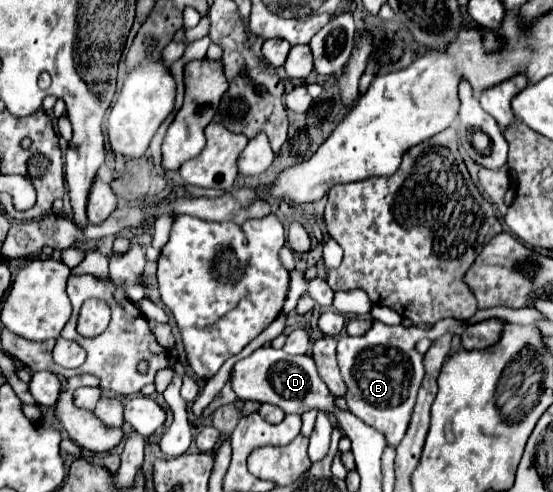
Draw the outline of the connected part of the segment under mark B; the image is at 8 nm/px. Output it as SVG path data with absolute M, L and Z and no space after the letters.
M373 320L367 334L357 340L339 340L337 360L341 366L341 376L347 384L347 406L365 424L383 432L387 444L397 446L411 422L411 412L417 400L417 390L425 376L423 354L417 352L417 342L425 338L419 326L387 326Z

